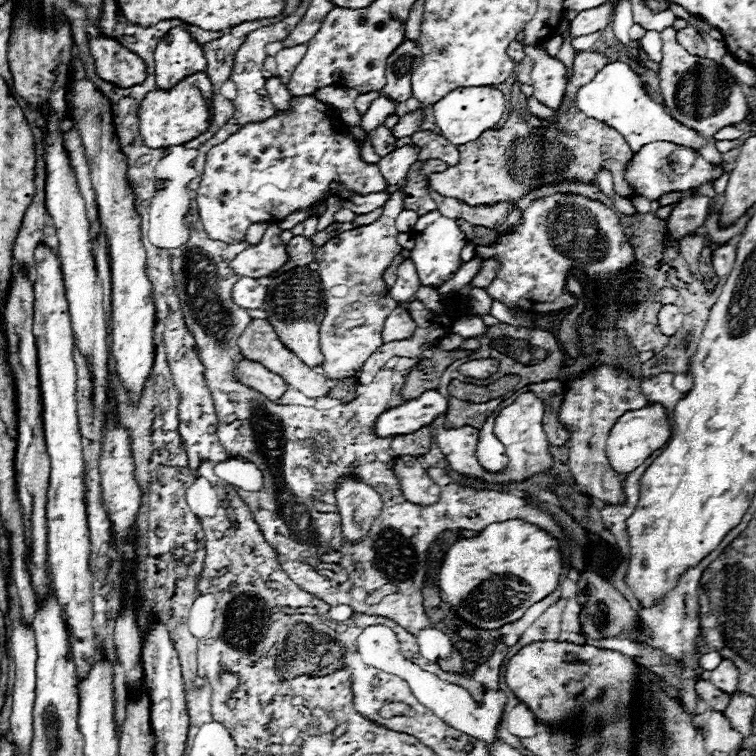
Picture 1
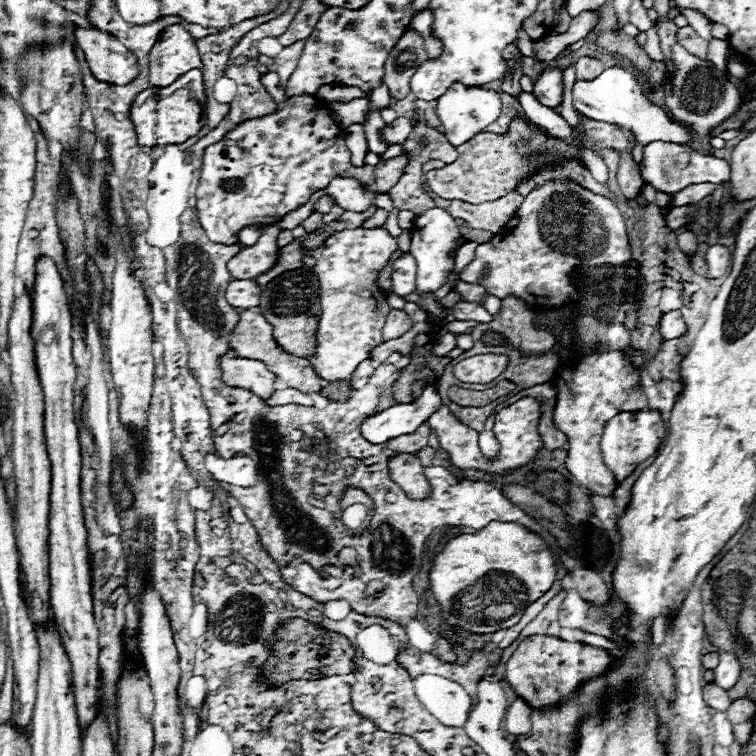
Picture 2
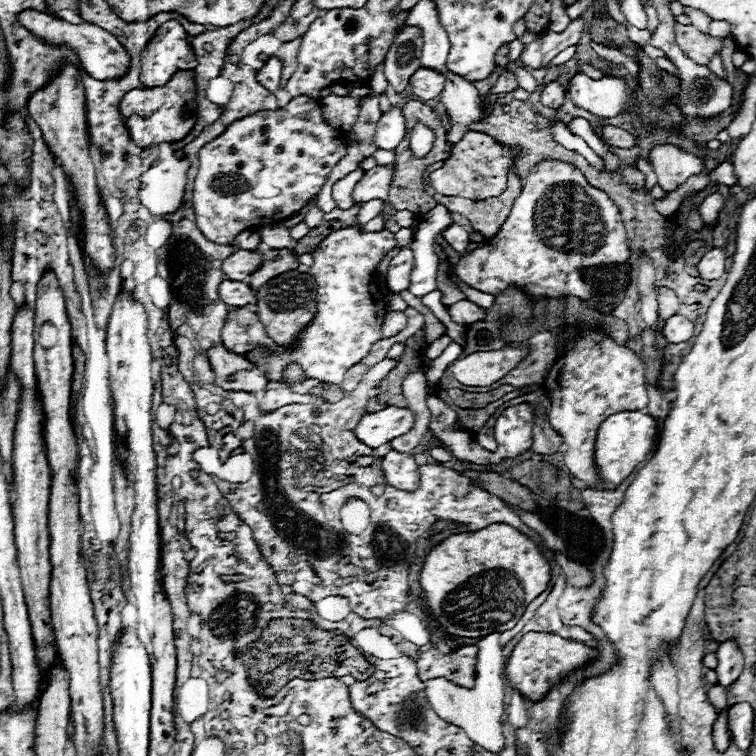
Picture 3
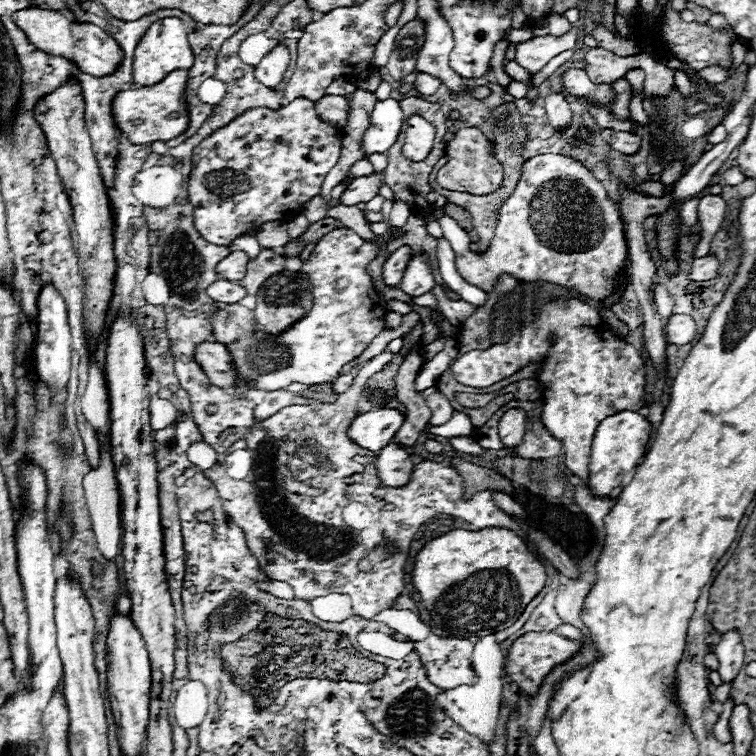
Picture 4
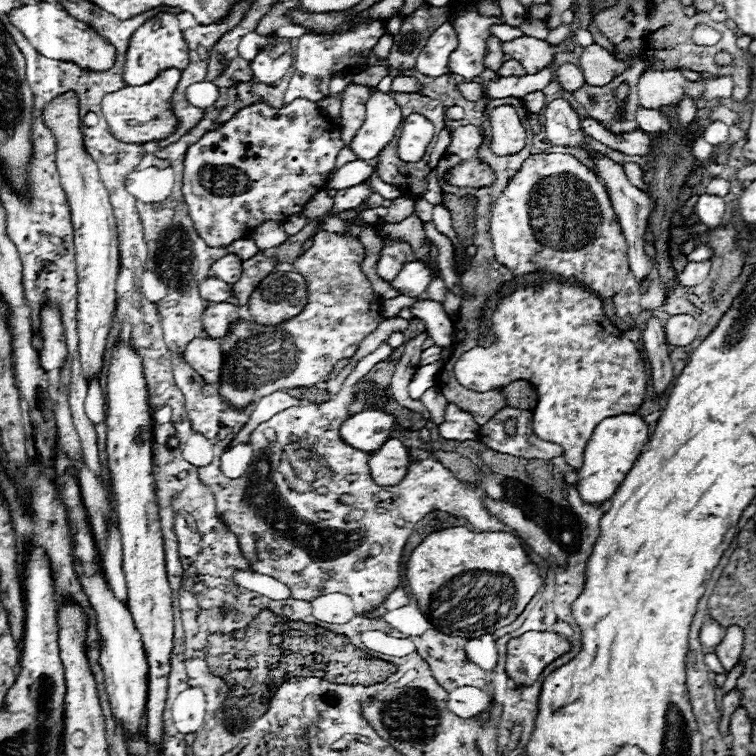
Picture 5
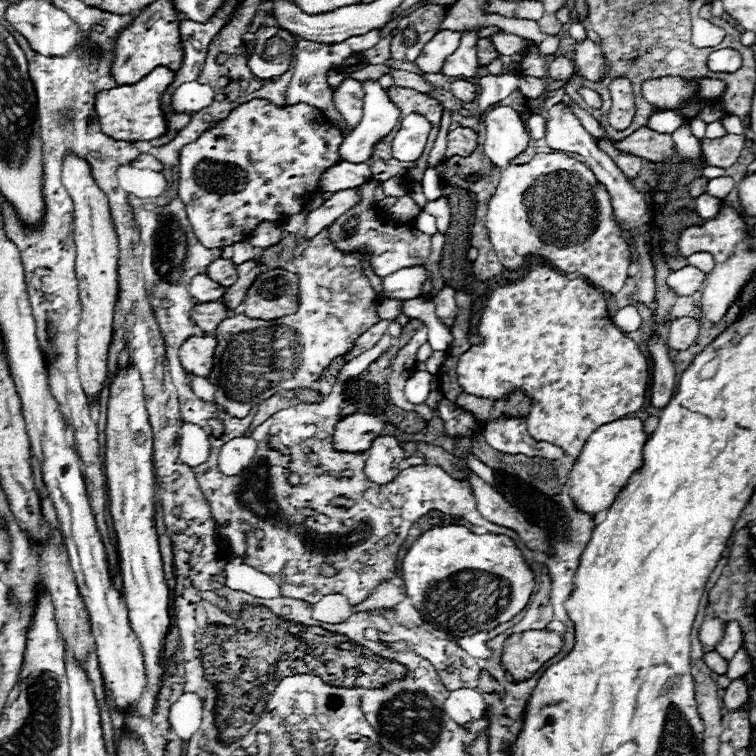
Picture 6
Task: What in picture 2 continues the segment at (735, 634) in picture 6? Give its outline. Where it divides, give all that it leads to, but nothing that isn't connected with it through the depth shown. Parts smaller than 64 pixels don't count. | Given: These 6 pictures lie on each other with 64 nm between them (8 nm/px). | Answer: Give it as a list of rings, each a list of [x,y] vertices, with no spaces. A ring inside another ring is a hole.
[[[718,652],[718,654],[720,654],[720,664],[718,668],[714,668],[714,684],[718,684],[724,690],[730,690],[738,682],[740,664],[728,652]]]

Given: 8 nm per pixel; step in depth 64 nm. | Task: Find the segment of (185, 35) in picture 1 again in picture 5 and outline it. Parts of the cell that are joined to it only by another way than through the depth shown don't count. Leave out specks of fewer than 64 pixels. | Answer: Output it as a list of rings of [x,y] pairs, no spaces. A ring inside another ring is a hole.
[[[158,14],[150,20],[146,20],[138,32],[132,36],[128,52],[126,52],[126,66],[124,66],[124,82],[126,84],[148,84],[158,76],[158,72],[166,68],[178,68],[184,70],[190,64],[188,60],[188,48],[178,24],[178,18],[174,14]]]

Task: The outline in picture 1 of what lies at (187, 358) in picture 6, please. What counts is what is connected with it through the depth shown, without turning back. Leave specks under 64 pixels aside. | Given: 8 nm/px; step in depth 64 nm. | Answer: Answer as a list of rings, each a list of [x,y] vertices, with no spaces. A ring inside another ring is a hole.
[[[242,360],[238,374],[244,384],[260,390],[268,400],[278,400],[288,390],[288,384],[282,376],[270,372],[268,368],[252,360]]]

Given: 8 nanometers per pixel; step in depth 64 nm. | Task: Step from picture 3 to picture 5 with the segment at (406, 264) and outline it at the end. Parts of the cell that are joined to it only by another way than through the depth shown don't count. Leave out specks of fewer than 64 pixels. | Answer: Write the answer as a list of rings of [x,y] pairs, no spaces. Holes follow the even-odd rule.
[[[406,242],[386,244],[382,250],[382,258],[378,262],[378,276],[382,280],[390,282],[390,280],[394,280],[394,276],[398,276],[402,266],[412,260],[414,260],[414,254],[412,254],[410,244],[406,244]]]

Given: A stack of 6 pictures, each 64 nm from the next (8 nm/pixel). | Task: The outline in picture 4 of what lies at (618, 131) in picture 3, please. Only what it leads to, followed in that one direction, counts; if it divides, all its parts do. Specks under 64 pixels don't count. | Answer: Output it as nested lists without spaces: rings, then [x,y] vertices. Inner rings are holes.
[[[608,128],[608,136],[610,136],[610,142],[618,142],[618,150],[624,154],[634,154],[642,142],[642,138],[632,132],[614,132],[610,128]]]

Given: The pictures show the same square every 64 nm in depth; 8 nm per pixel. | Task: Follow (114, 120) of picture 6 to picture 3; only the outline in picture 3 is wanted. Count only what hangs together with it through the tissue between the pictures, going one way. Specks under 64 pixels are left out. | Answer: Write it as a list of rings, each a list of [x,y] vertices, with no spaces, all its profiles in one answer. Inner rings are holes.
[[[194,70],[176,72],[174,78],[166,86],[154,86],[154,88],[136,88],[124,96],[120,102],[120,114],[124,116],[134,144],[140,148],[144,146],[156,146],[164,142],[180,142],[184,140],[196,120],[190,120],[192,112],[188,108],[188,102],[196,100],[196,80]]]

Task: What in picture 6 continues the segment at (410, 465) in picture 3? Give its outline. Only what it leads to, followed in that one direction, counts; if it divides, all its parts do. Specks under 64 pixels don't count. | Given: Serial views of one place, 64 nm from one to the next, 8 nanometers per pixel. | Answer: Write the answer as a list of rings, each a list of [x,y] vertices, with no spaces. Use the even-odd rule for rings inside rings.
[[[380,436],[366,452],[366,476],[376,484],[388,484],[400,474],[400,462],[406,452],[400,448],[400,440],[394,436]]]

